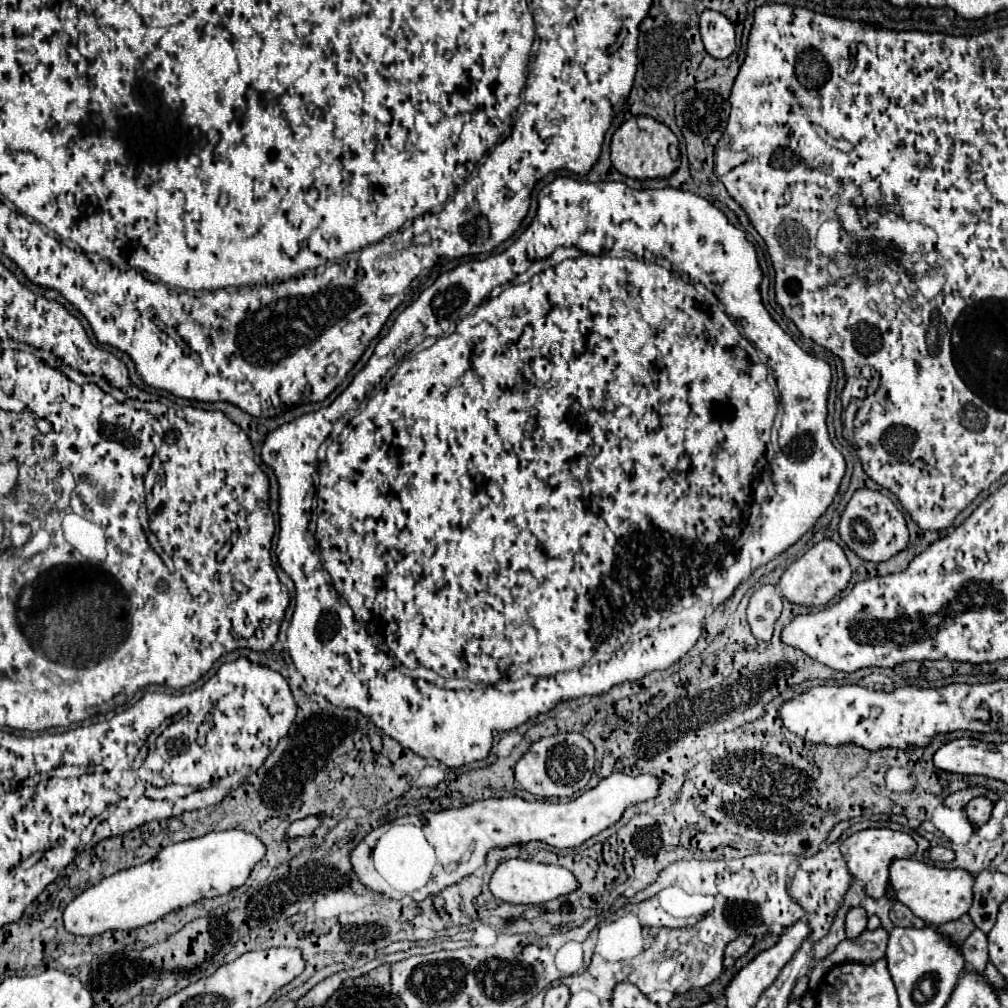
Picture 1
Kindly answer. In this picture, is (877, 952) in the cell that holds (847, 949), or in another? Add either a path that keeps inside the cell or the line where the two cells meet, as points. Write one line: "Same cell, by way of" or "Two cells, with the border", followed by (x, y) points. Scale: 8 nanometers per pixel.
Same cell, by way of (862, 951)

